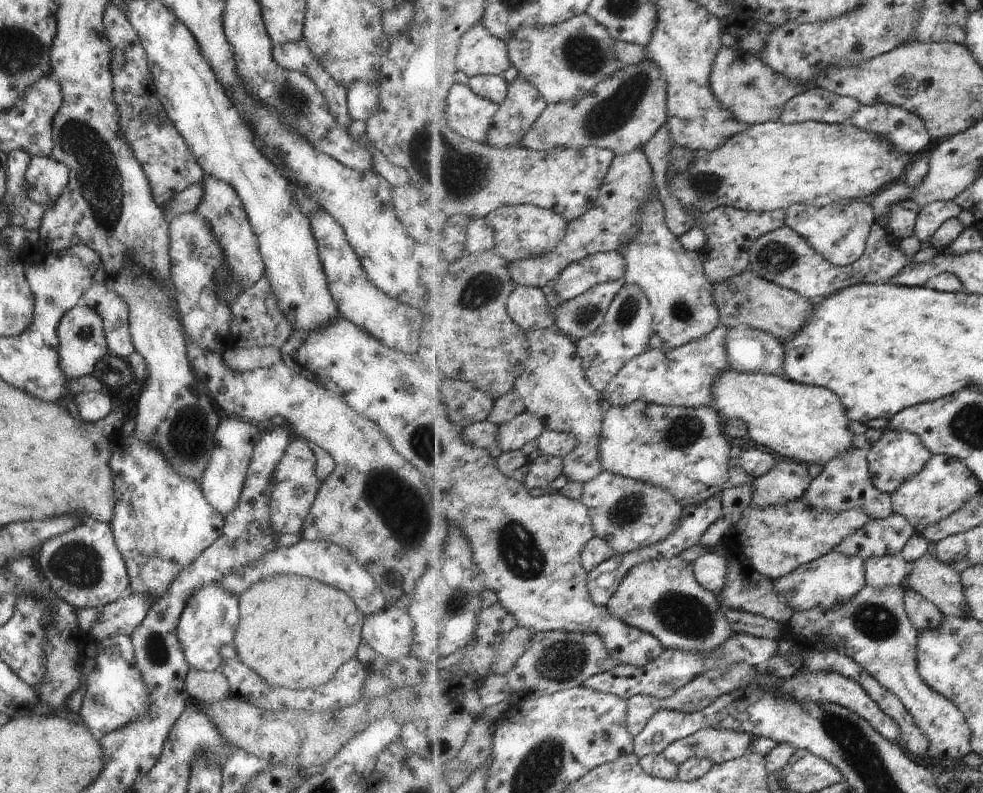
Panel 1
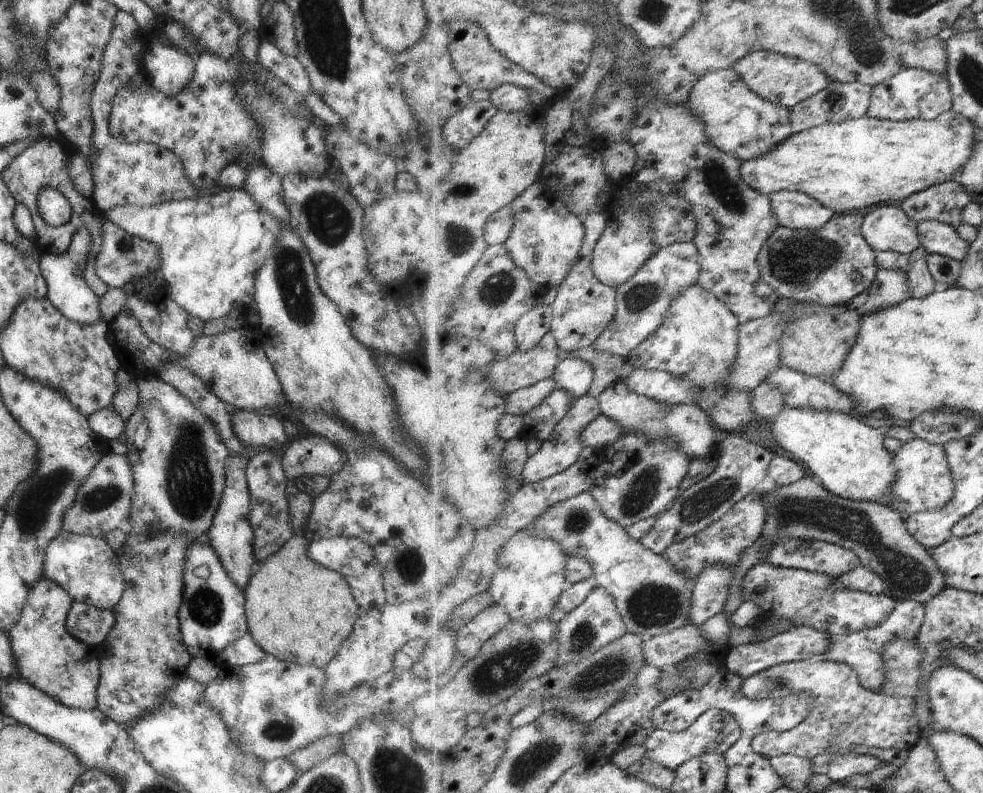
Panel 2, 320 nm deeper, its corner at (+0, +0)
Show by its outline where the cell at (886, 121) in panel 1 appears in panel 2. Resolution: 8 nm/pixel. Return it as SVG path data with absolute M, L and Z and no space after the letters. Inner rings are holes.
M904 68L898 75L885 80L872 89L872 103L868 115L878 119L930 121L953 108L952 84L948 75L932 73L920 68Z

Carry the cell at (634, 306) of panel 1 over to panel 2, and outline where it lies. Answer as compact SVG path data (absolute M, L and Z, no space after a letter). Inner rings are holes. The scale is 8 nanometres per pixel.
M694 241L675 243L657 250L632 279L617 288L616 315L607 330L593 343L593 347L627 359L637 347L657 332L684 288L688 289L698 283L702 271L701 260Z

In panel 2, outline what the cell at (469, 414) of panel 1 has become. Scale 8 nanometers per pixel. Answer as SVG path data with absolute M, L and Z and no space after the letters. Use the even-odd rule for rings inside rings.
M549 331L535 348L493 361L488 379L499 394L511 394L554 376L559 358L555 335Z

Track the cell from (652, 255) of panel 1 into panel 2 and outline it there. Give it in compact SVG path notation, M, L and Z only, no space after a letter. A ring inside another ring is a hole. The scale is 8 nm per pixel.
M698 282L688 289L684 288L669 309L665 322L651 338L647 339L627 357L627 361L635 369L644 368L652 371L665 371L681 379L687 379L692 383L692 387L696 392L696 399L699 401L698 406L708 413L719 428L732 434L739 433L739 436L745 436L753 432L761 423L761 420L754 411L750 399L751 392L740 391L728 385L728 379L732 376L739 352L740 321L736 313L718 296L715 296L711 291L705 290Z

